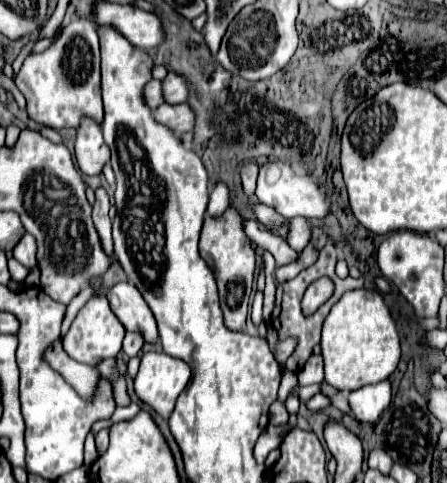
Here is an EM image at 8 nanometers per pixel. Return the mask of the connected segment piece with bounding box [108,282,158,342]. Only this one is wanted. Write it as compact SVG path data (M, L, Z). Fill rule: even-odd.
M118 282L108 292L108 302L112 312L118 316L118 320L124 324L126 330L142 332L146 342L156 342L158 330L154 314L134 284Z

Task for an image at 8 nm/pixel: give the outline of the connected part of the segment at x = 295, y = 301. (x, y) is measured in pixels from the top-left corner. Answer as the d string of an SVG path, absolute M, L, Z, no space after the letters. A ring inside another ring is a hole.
M326 242L326 246L320 250L320 254L318 254L318 260L310 266L310 268L306 268L306 270L302 270L296 278L292 278L292 280L286 280L286 282L278 282L276 286L278 286L278 292L276 292L276 310L274 310L274 318L272 318L272 326L274 326L274 330L278 332L278 338L280 340L286 340L288 336L296 336L300 342L298 342L298 346L296 346L296 350L294 350L294 354L284 362L284 364L280 364L280 370L282 370L282 374L284 372L292 372L292 374L298 374L302 368L304 368L304 364L308 362L308 358L312 356L312 348L316 346L316 344L320 344L320 332L322 332L322 322L324 322L324 318L328 316L328 312L330 312L330 308L340 300L340 296L344 294L344 292L348 292L348 290L354 290L354 288L360 288L362 286L362 280L356 280L356 278L352 278L352 276L348 276L348 278L338 278L336 274L334 274L334 266L336 266L336 256L338 256L338 252L336 252L336 248L334 248L334 244L332 242ZM322 276L326 276L326 278L330 278L332 282L334 282L334 294L314 312L314 314L310 314L310 316L306 316L304 312L302 312L302 296L304 296L304 292L306 292L306 288L314 282L314 280L318 280L318 278L322 278Z

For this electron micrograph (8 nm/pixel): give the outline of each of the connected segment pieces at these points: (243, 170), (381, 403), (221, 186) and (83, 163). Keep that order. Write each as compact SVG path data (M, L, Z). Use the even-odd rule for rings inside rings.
M246 162L240 166L240 178L242 178L242 188L244 188L246 196L254 194L256 176L258 176L258 164L256 162Z
M382 380L378 384L368 384L368 386L362 386L348 394L348 402L354 410L356 420L364 422L364 424L378 422L380 414L386 410L390 400L392 400L390 380Z
M216 182L212 188L212 194L210 194L208 214L220 216L226 206L228 206L228 186L226 186L226 182Z
M84 116L76 128L76 162L80 170L88 176L102 174L104 166L110 162L110 148L102 138L100 124L94 118Z

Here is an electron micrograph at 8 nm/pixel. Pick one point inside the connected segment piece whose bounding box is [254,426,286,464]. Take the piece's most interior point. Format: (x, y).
(269, 439)

